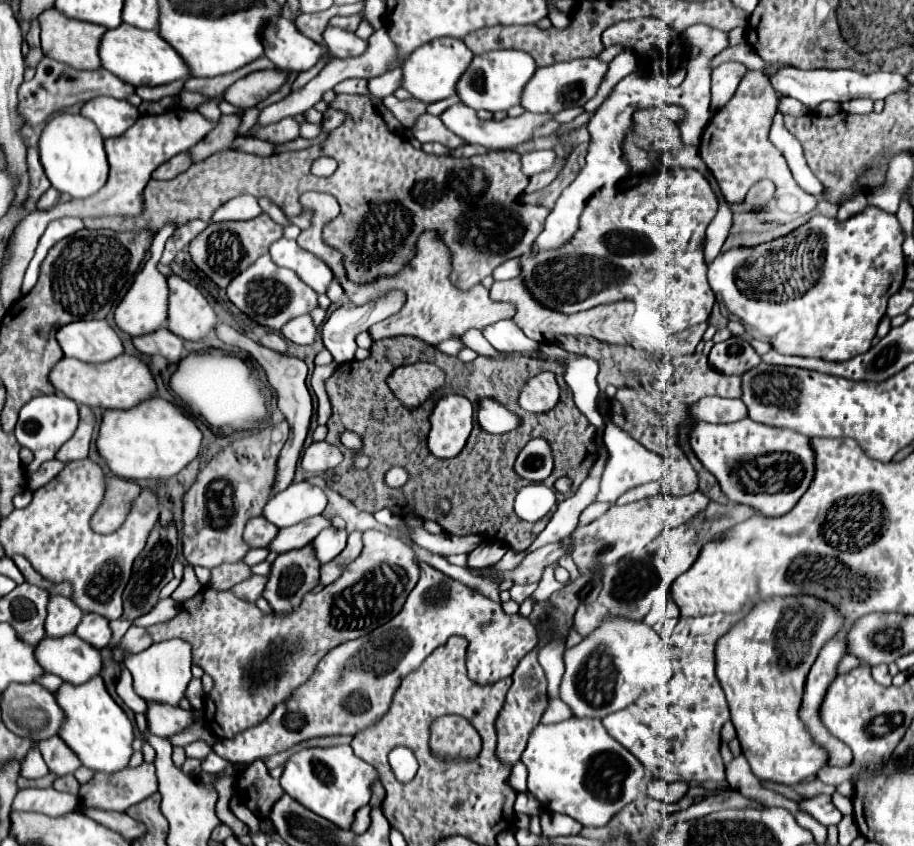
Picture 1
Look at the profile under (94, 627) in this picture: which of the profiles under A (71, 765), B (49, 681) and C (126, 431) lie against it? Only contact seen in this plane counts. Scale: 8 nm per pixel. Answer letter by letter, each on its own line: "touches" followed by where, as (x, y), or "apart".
A: apart
B: apart
C: apart

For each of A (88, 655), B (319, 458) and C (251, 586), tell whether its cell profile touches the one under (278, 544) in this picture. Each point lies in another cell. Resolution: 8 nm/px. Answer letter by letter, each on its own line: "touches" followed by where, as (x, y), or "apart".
A: apart
B: apart
C: apart

